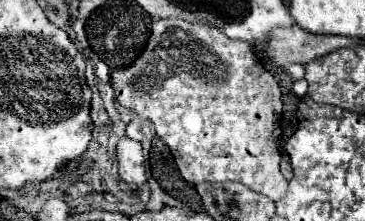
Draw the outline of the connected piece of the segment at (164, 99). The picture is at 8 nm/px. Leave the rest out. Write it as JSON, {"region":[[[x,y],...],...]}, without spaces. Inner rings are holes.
{"region":[[[180,17],[160,19],[152,25],[152,35],[136,61],[128,67],[110,67],[110,79],[116,93],[126,95],[126,103],[140,105],[140,111],[146,111],[142,117],[154,123],[156,135],[168,145],[186,183],[238,181],[272,201],[284,197],[288,181],[280,173],[282,93],[276,79],[260,65],[248,41],[230,39],[222,29],[190,23]]]}

